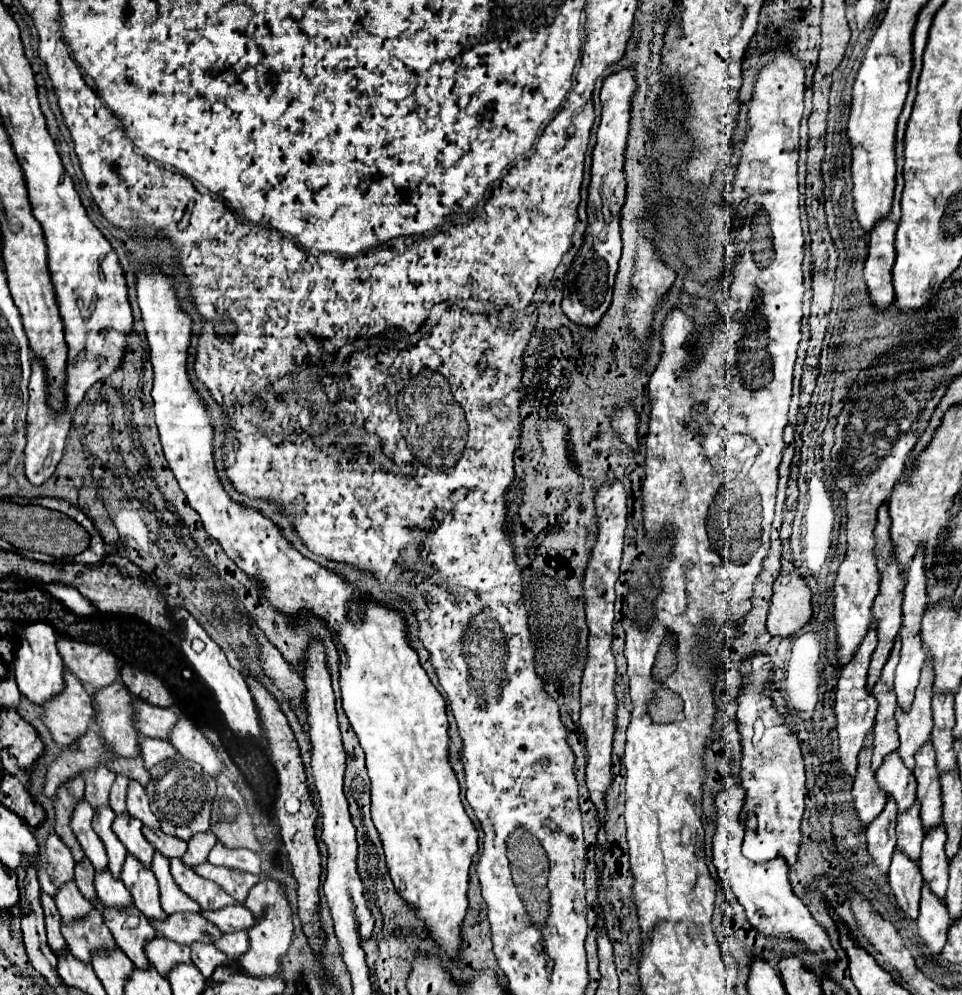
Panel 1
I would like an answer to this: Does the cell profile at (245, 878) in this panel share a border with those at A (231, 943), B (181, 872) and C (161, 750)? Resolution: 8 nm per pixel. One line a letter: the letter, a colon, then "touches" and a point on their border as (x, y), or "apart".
A: apart
B: touches (216, 883)
C: apart

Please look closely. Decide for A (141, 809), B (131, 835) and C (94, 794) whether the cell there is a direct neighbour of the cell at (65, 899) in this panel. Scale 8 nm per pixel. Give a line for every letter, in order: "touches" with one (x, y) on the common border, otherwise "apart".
A: apart
B: apart
C: apart

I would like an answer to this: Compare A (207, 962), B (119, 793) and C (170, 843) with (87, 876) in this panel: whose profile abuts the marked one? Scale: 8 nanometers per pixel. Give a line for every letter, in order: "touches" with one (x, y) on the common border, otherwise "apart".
A: apart
B: apart
C: apart

